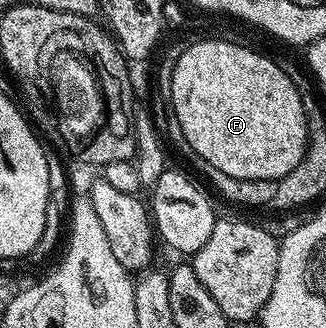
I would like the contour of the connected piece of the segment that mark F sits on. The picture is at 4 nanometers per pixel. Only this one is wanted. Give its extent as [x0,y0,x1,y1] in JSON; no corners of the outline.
[168,39,306,179]

